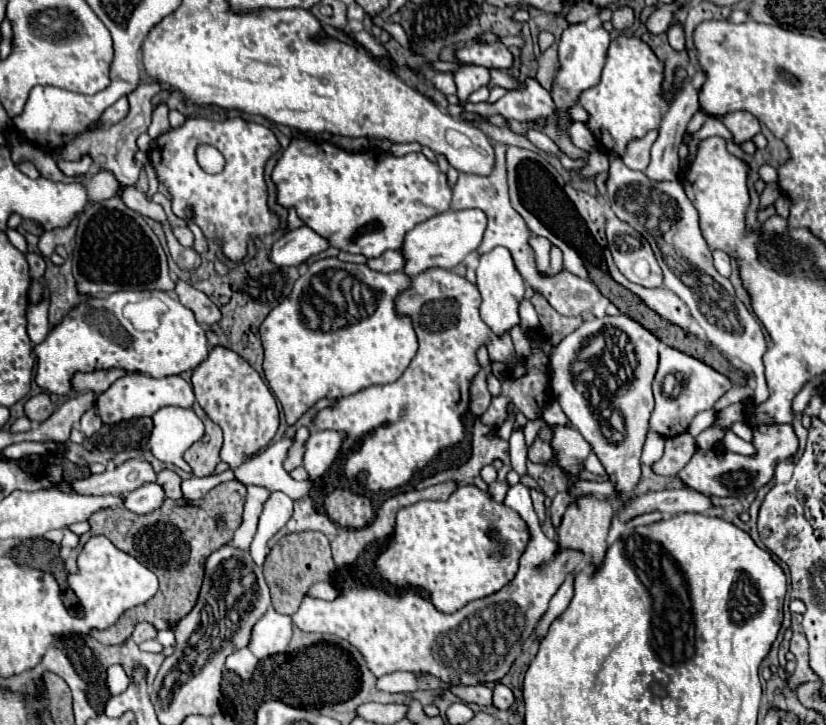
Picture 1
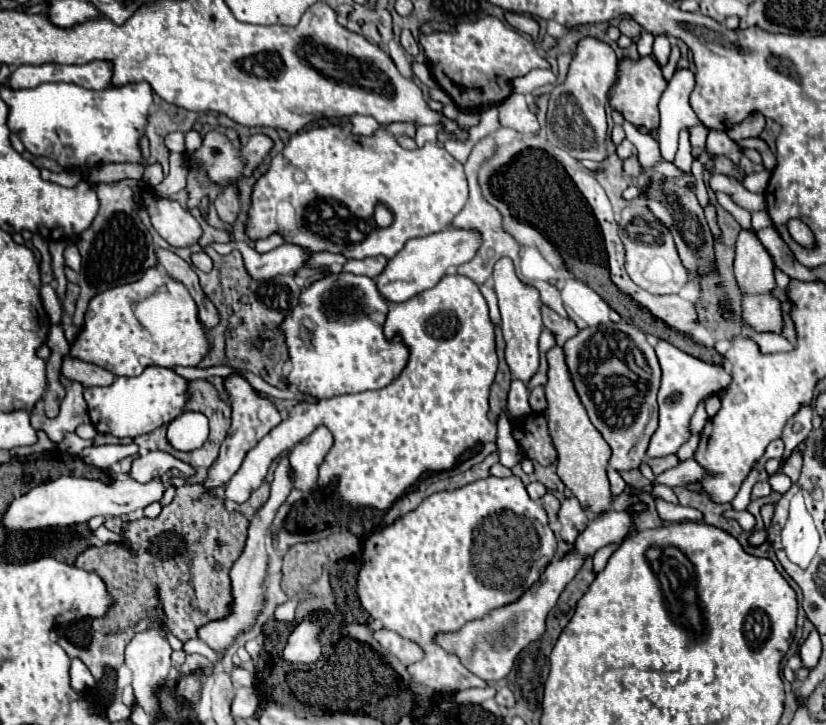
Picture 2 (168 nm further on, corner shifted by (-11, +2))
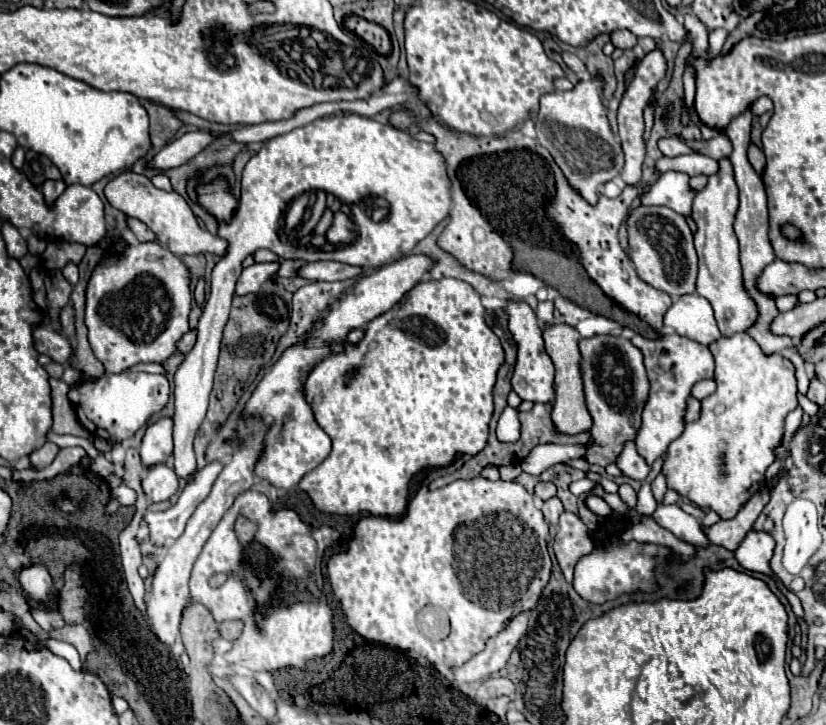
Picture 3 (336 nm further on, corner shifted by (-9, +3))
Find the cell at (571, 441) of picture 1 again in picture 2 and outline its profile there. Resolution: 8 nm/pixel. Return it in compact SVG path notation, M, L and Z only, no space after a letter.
M554 345L552 349L548 349L546 359L548 359L548 383L544 385L544 393L548 401L546 417L548 417L548 431L550 431L552 443L558 451L558 477L578 497L584 509L590 509L592 513L598 515L612 505L610 483L606 477L610 447L602 439L600 431L590 423L588 413L584 405L580 403L580 397L576 395L574 383L568 373L568 365L564 359L564 349L560 345Z

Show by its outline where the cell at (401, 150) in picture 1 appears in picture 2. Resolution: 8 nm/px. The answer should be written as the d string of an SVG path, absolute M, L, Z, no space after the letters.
M420 125L418 127L418 131L416 131L416 137L414 137L414 141L416 141L416 145L418 147L422 147L424 143L428 143L428 141L436 141L436 135L438 135L438 131L440 131L442 127L440 125Z

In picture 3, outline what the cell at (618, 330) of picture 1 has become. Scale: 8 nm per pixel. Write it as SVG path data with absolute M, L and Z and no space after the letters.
M600 334L582 338L580 346L580 368L584 380L584 396L588 412L594 420L590 440L586 444L586 460L590 464L608 466L614 464L628 438L636 438L640 430L640 410L648 400L648 374L644 368L642 352L624 336Z

